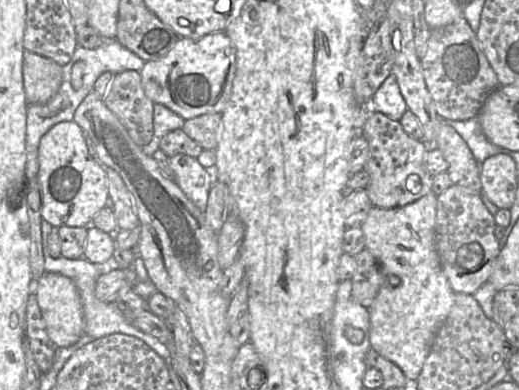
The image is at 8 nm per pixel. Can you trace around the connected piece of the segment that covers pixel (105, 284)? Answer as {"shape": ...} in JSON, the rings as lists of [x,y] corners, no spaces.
{"shape":[[[133,268],[117,269],[101,275],[96,280],[95,296],[106,303],[116,303],[125,293],[132,291],[138,282]]]}

